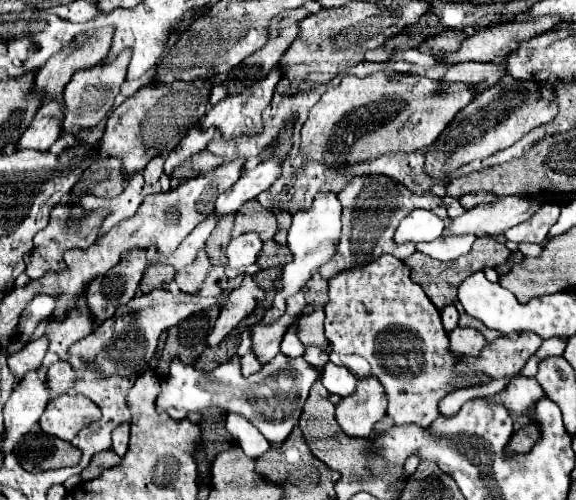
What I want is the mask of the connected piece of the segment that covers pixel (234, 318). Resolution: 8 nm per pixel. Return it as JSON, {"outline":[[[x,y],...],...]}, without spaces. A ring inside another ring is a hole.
{"outline":[[[245,275],[243,277],[243,283],[241,287],[233,289],[229,293],[229,299],[225,303],[225,307],[221,309],[221,315],[217,317],[215,321],[215,327],[213,331],[209,333],[207,337],[207,343],[209,345],[219,345],[223,341],[223,337],[233,329],[237,327],[249,313],[253,313],[253,309],[265,301],[265,291],[253,281],[251,275]]]}

